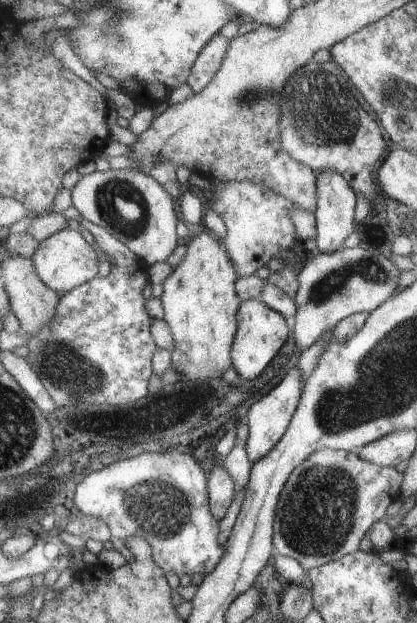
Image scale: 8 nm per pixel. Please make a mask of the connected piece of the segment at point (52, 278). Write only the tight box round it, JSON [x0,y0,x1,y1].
[33,228,100,294]

